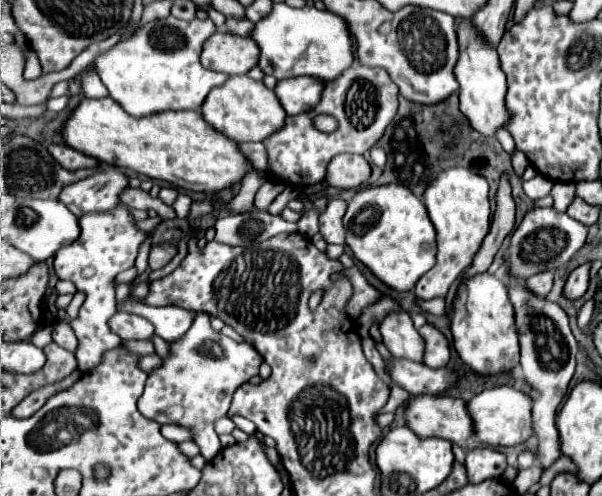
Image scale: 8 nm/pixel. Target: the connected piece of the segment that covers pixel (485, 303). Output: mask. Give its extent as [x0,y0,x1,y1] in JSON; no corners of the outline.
[451,272,519,374]

